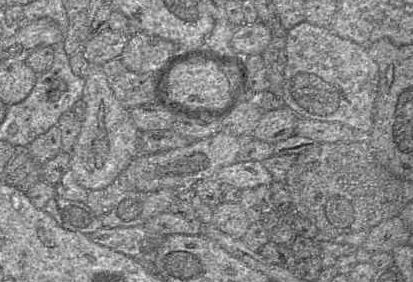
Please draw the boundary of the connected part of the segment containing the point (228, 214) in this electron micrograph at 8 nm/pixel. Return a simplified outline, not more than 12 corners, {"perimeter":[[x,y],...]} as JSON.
{"perimeter":[[240,203],[213,208],[212,224],[243,239],[251,222]]}

